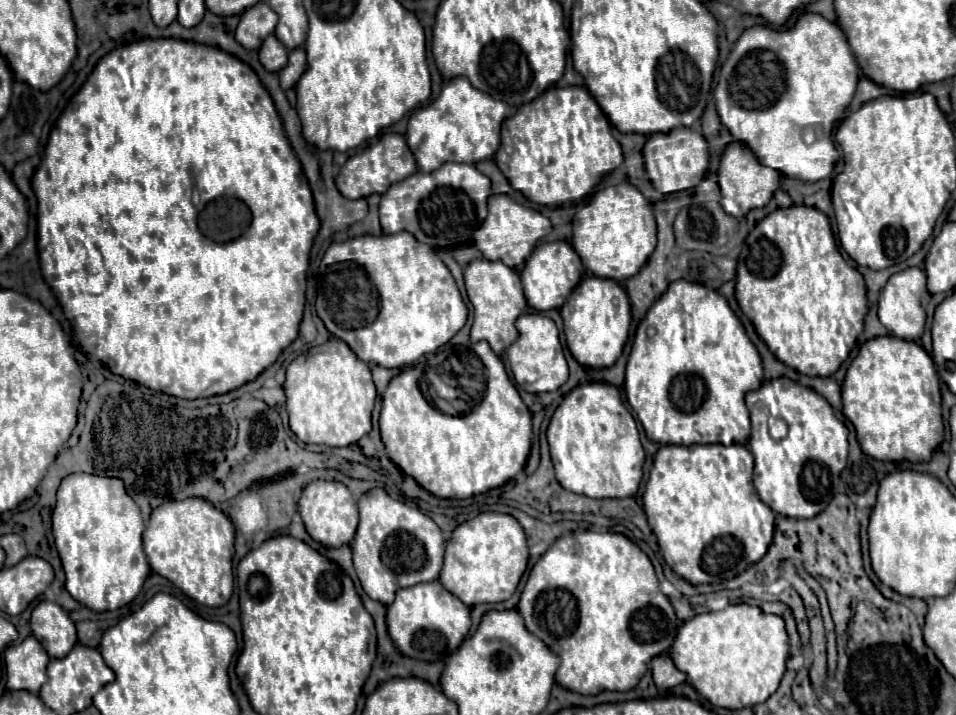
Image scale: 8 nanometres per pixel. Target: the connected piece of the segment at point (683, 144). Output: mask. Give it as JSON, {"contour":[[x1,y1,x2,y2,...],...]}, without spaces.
{"contour":[[690,127,672,129,670,133,656,133,644,145,644,163,646,173,658,193,692,189,704,179,704,173,708,169,708,143,704,141,702,133]]}

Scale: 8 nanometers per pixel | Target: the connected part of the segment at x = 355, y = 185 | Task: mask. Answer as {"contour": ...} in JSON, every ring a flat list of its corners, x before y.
{"contour":[[384,133,374,145,368,145,364,151,352,155,340,169,336,177,336,187,346,199,362,199,372,193,386,193,392,183,402,181,404,177,416,173,414,153,406,145,406,137,398,133]]}

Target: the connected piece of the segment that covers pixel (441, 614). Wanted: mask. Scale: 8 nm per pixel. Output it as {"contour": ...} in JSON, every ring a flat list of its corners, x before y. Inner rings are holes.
{"contour":[[430,581,398,589,394,603,388,607,386,625,390,639,402,655,420,661,436,661,452,655,460,647,460,641,468,635,472,621,470,607,448,593,440,581]]}

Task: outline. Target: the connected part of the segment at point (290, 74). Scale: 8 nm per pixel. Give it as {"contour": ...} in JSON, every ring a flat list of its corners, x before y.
{"contour":[[298,47,298,49,290,51,288,65,280,71,280,85,282,85,282,89,292,89,296,85,296,81,304,75,304,69,306,69,304,49]]}

